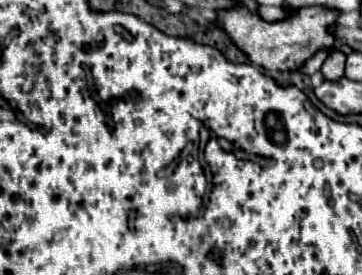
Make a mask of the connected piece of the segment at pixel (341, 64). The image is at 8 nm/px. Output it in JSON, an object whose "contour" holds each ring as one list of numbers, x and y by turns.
{"contour":[[333,50,325,62,323,62,323,78,325,80,339,80,343,78,343,70,345,70,345,54,339,52,339,50]]}

